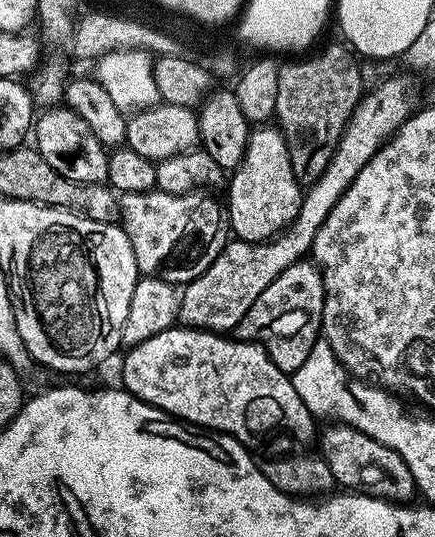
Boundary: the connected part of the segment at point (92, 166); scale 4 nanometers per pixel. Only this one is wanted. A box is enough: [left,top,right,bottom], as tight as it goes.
[31,105,107,183]

